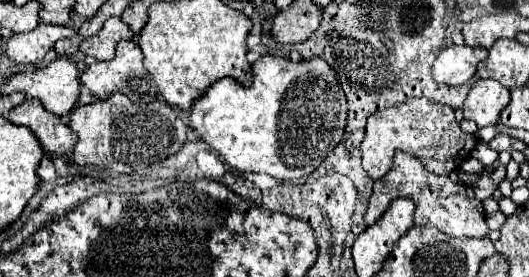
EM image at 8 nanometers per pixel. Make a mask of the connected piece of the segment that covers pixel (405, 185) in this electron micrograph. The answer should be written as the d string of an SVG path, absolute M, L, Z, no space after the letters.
M395 152L391 170L383 178L375 180L373 194L369 198L369 208L365 212L367 226L375 224L395 198L409 198L415 202L415 226L435 226L437 230L451 236L483 238L489 234L489 228L485 224L485 210L481 200L475 198L473 186L457 184L447 176L427 172L425 166L407 152Z

